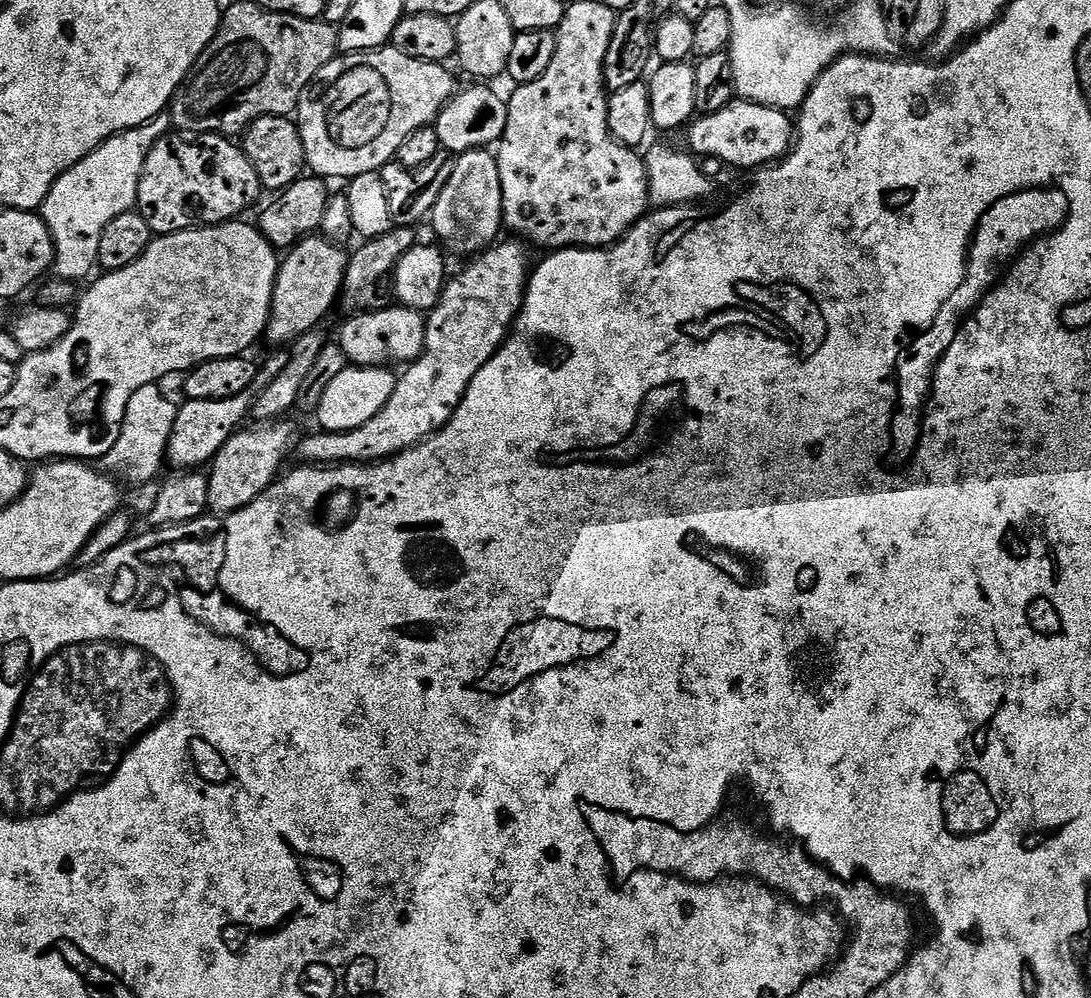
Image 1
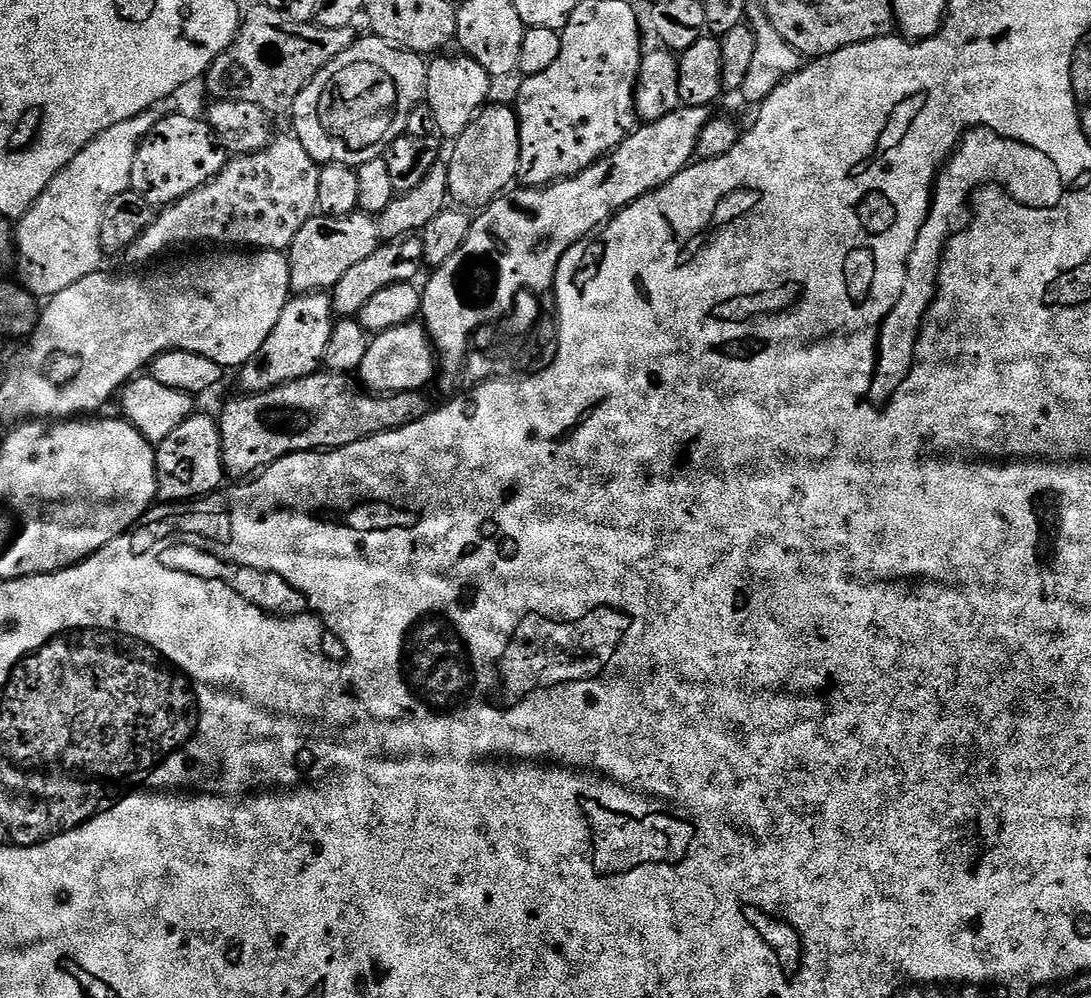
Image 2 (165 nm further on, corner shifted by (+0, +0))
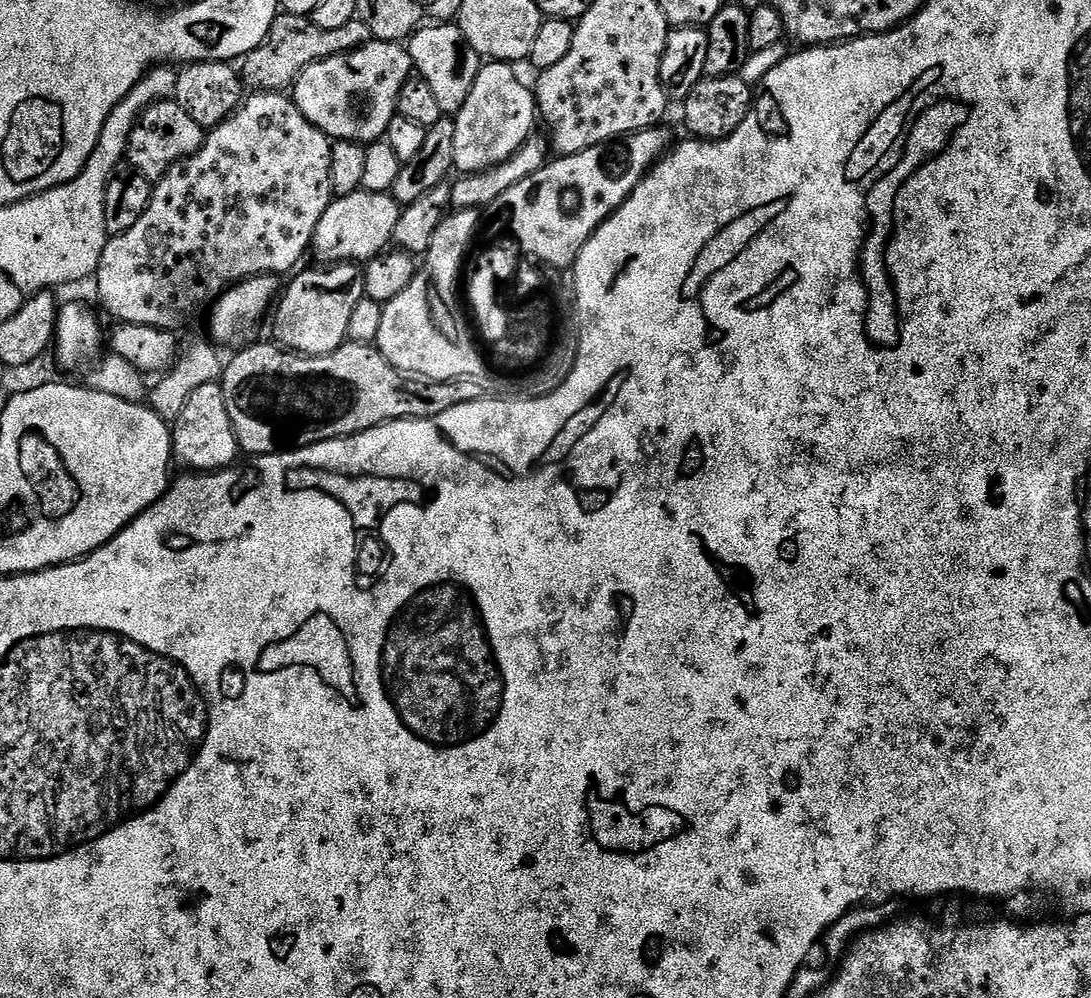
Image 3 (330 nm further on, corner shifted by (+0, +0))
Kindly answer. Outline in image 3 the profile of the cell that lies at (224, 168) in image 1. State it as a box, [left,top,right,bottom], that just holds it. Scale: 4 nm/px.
[127,99,206,182]

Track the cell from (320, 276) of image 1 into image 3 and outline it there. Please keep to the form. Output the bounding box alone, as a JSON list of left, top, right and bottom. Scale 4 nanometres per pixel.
[311,190,401,265]

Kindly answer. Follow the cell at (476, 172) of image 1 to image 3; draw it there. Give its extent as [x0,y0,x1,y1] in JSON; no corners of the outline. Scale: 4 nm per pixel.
[454,62,538,174]

